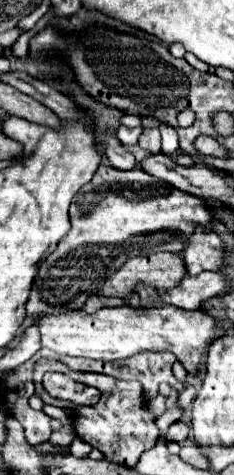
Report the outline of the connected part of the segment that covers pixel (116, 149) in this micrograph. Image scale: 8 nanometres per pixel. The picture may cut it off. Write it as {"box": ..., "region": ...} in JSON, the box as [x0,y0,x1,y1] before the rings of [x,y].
{"box":[104,137,138,169],"region":[[[108,137],[104,141],[106,141],[104,153],[106,153],[112,167],[116,167],[116,169],[134,169],[134,167],[138,167],[136,157],[132,153],[128,153],[128,149],[120,141],[116,141],[114,137]]]}

